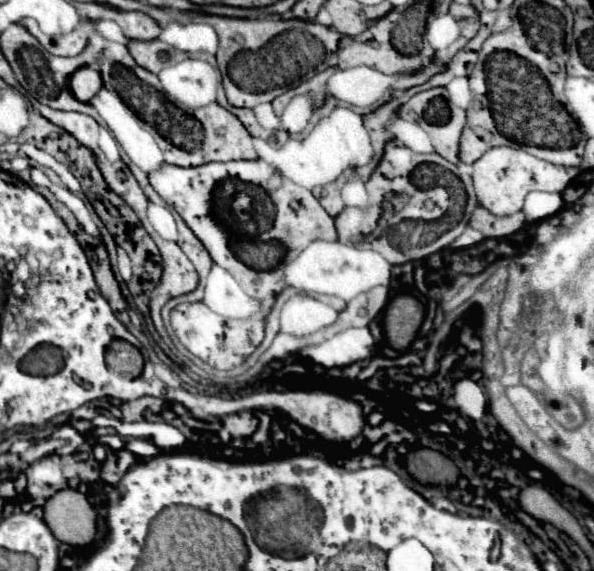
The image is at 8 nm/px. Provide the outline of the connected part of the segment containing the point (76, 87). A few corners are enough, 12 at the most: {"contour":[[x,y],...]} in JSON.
{"contour":[[81,67],[71,75],[73,95],[89,103],[103,87],[93,67]]}

